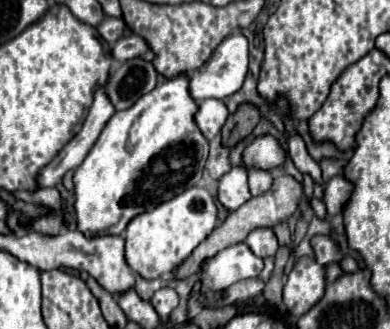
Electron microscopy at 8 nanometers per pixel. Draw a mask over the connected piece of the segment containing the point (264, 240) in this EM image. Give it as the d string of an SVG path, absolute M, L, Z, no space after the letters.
M254 229L248 239L246 245L252 249L254 255L258 257L274 257L278 251L278 239L274 235L272 229Z

